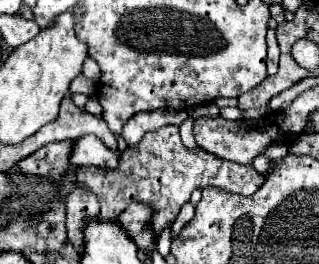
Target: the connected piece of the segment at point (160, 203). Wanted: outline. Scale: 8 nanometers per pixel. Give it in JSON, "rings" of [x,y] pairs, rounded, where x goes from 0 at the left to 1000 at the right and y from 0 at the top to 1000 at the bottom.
{"rings":[[[508,477],[502,492],[464,500],[439,545],[401,553],[364,636],[245,636],[238,652],[238,697],[270,705],[276,720],[313,758],[313,833],[351,833],[351,818],[370,818],[395,795],[408,765],[445,765],[476,780],[476,864],[527,864],[545,848],[571,773],[583,773],[614,712],[652,712],[677,705],[727,735],[784,742],[796,735],[821,697],[828,667],[803,652],[790,629],[740,621],[702,598],[683,598],[633,561],[589,568],[564,538],[558,477]]]}

